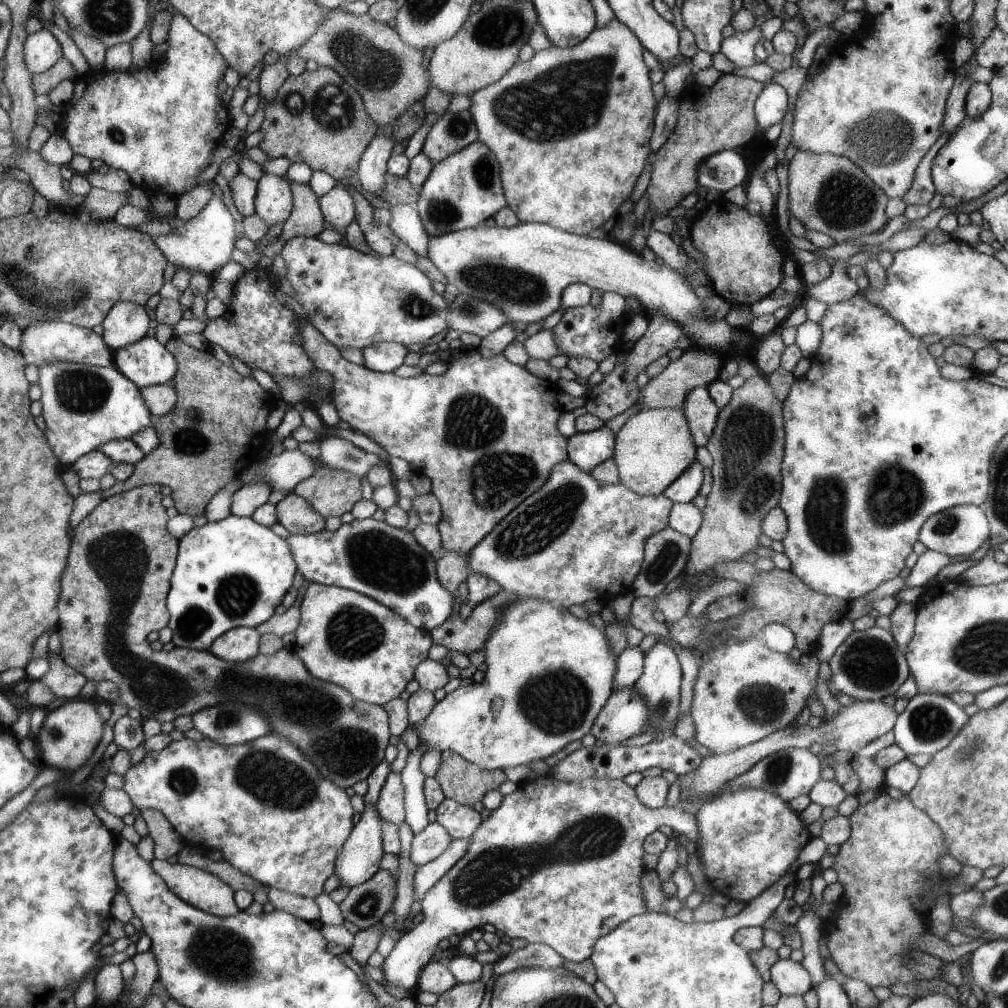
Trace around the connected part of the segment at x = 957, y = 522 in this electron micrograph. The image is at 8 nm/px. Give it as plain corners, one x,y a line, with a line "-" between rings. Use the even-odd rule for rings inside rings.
960,505
946,509
930,516
929,521
921,528
920,542
934,552
948,557
962,557
972,555
982,545
992,539
990,520
979,506

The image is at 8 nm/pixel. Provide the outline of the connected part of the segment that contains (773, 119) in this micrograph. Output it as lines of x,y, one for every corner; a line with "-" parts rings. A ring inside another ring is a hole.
776,83
768,84
756,103
757,124
766,129
782,122
788,112
790,100
786,90

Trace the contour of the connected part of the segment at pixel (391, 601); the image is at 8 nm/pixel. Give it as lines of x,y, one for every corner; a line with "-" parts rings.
371,517
343,523
334,532
325,530
315,534
290,534
284,540
288,542
293,552
297,570
310,583
347,588
364,596
373,597
412,624
414,628
426,631
441,627
453,614
456,594
446,588
437,576
434,554
424,549
413,534
404,529
389,526
384,521
377,521

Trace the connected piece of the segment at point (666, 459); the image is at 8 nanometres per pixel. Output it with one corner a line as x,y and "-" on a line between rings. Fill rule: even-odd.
642,409
617,433
613,455
620,483
641,495
663,495
666,488
697,463
697,444
684,410

